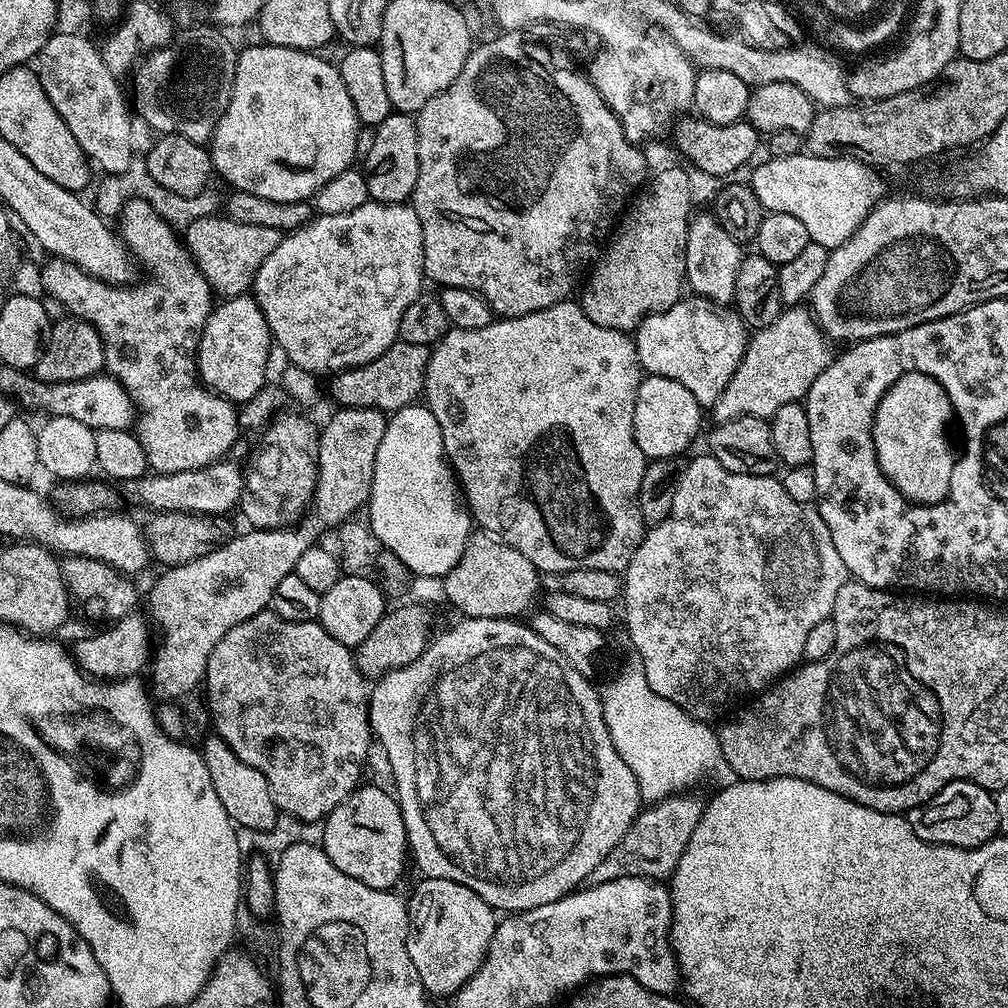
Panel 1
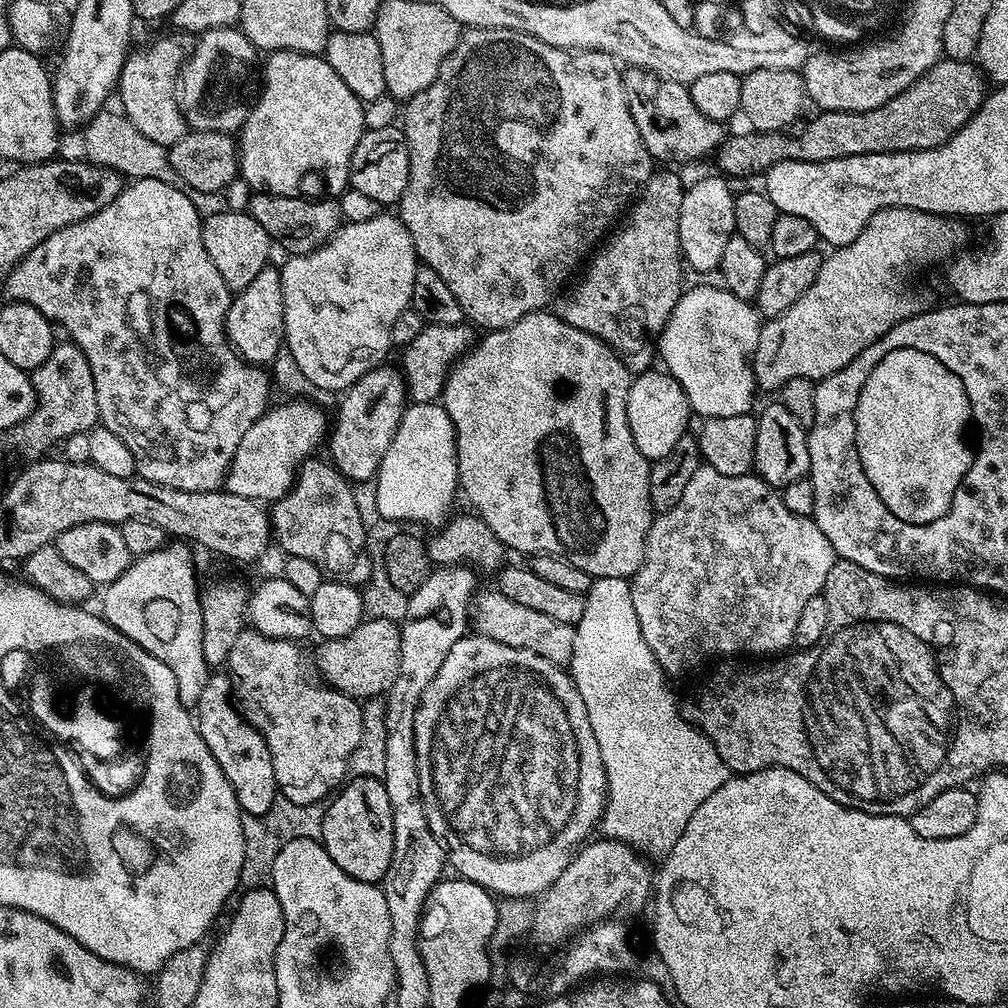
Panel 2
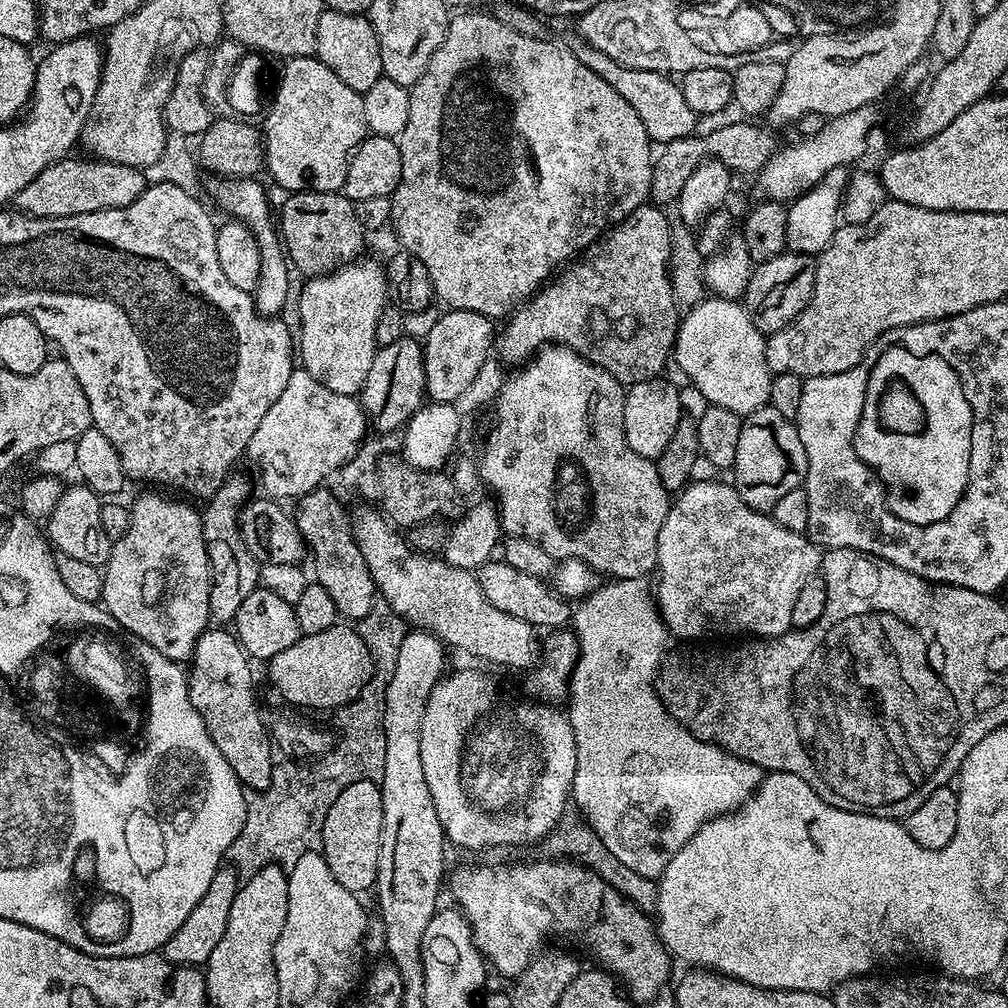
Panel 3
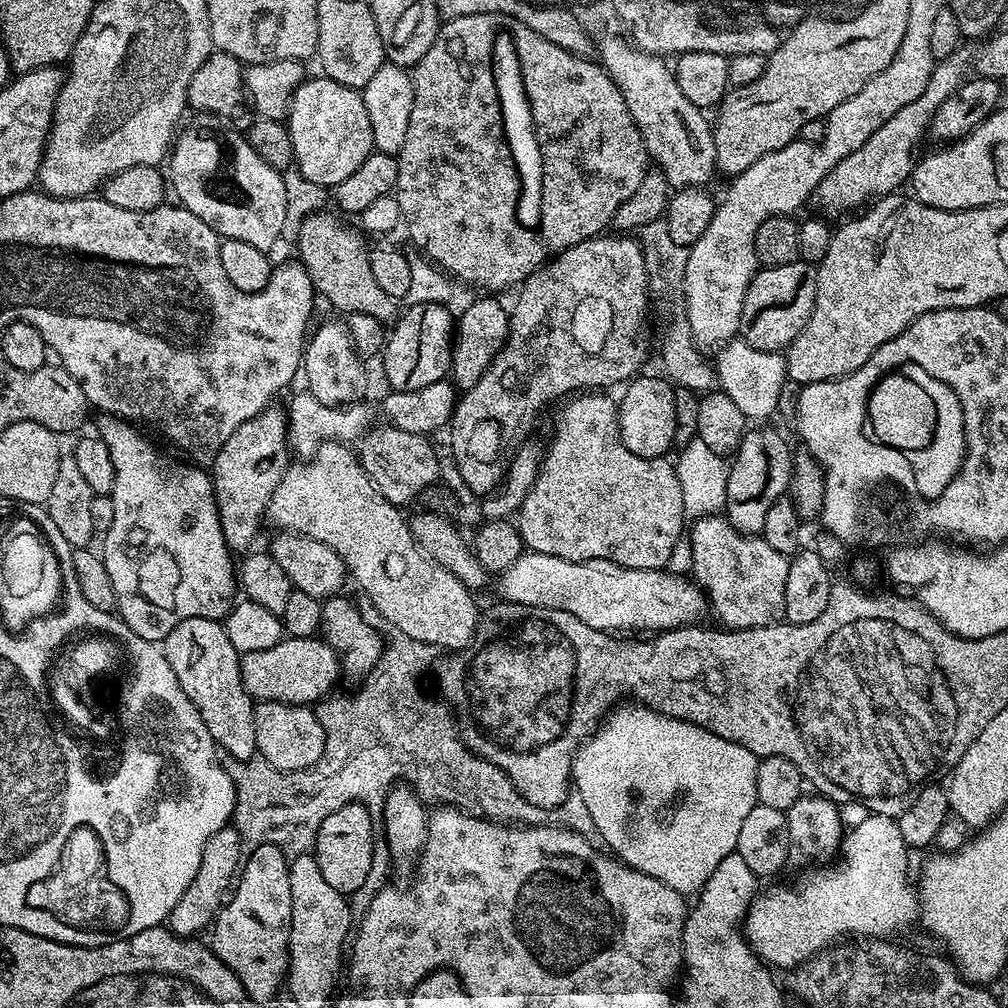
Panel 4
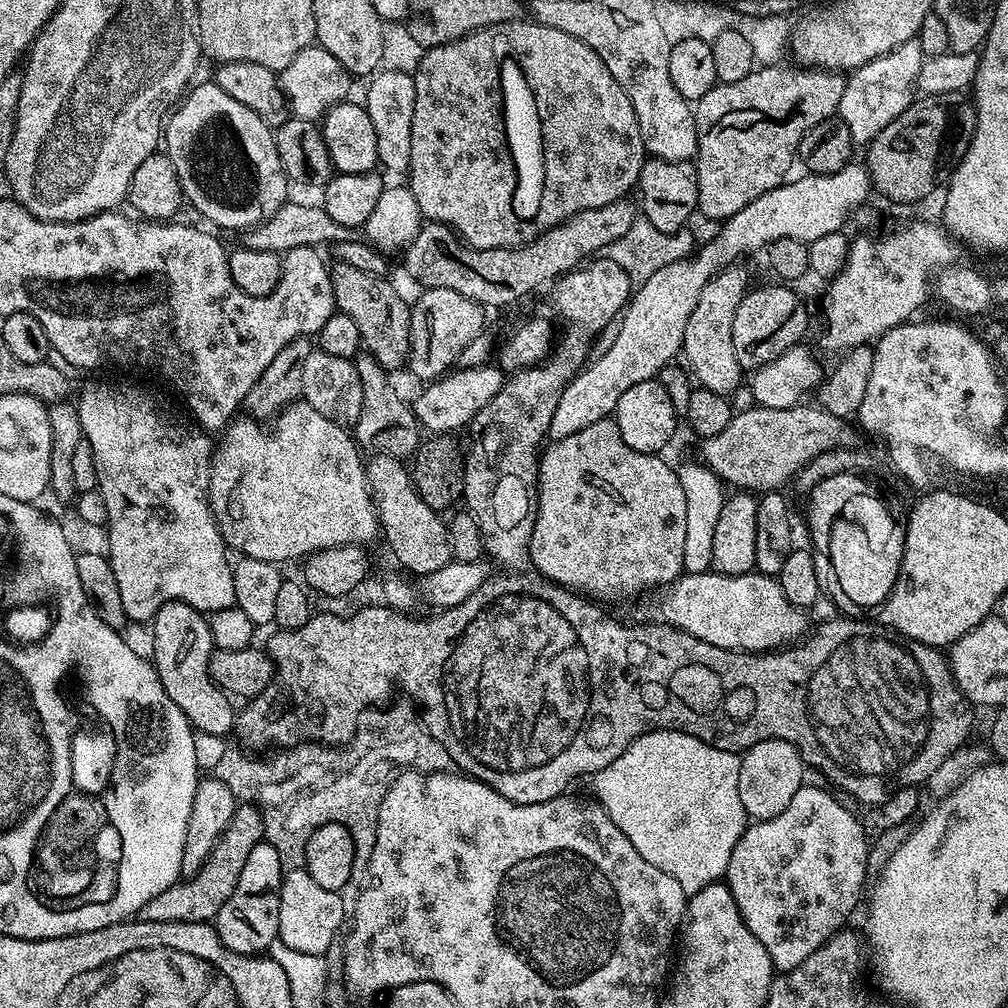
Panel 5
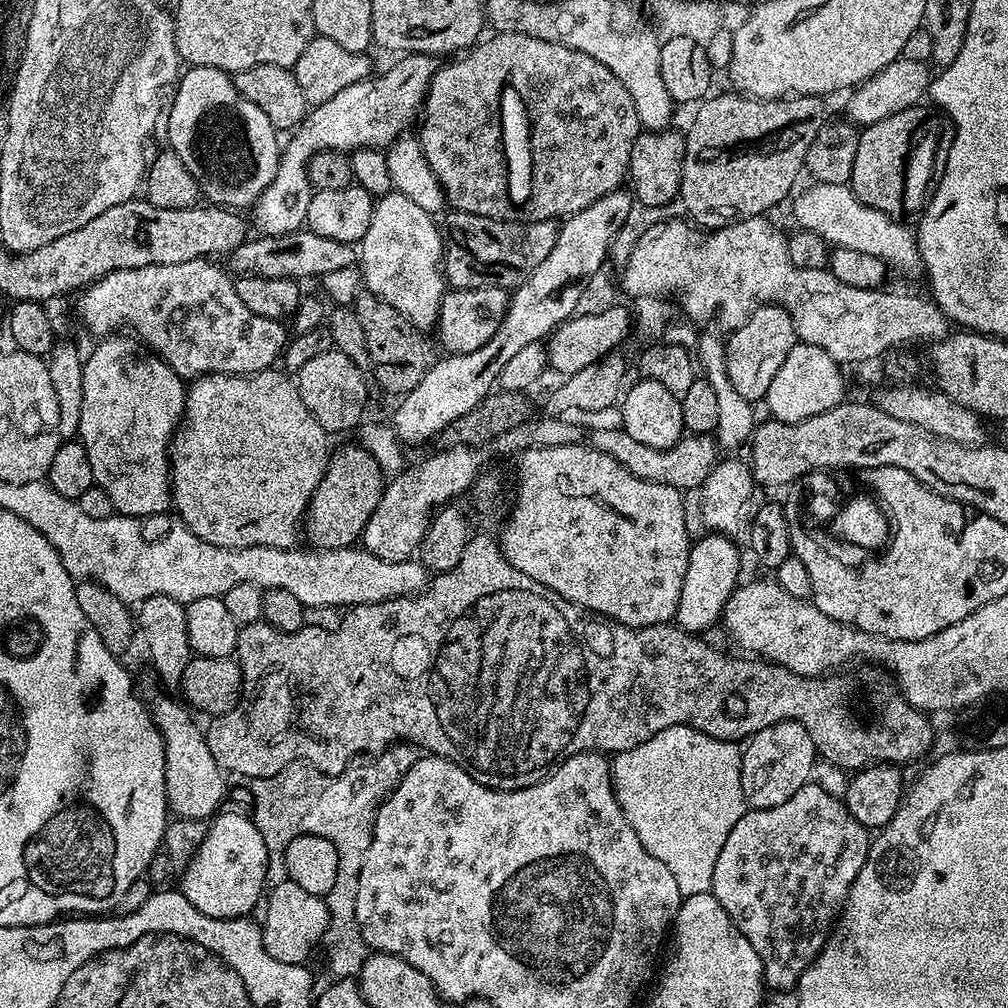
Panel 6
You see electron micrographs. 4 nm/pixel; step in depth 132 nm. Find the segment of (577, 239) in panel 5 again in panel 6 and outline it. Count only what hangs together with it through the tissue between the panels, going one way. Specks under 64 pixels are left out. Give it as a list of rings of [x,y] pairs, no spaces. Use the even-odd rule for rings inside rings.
[[[455,210],[449,211],[444,218],[444,224],[442,220],[442,239],[444,241],[442,271],[445,281],[452,288],[485,288],[486,286],[505,290],[519,288],[522,282],[526,282],[526,278],[530,274],[534,274],[534,270],[546,258],[546,254],[550,254],[558,231],[558,224],[555,220],[519,224],[513,220],[495,220]]]

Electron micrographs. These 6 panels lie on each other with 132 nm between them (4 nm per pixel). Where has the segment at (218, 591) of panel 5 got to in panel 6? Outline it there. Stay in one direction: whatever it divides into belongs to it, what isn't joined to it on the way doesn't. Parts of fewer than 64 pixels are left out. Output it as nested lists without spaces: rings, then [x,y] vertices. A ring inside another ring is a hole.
[[[109,334],[97,343],[100,345],[89,356],[87,353],[82,370],[82,422],[78,440],[90,458],[95,487],[110,494],[110,502],[114,502],[119,515],[156,516],[169,511],[172,503],[168,453],[176,429],[184,419],[186,384],[165,360],[149,351],[139,339],[124,335]]]

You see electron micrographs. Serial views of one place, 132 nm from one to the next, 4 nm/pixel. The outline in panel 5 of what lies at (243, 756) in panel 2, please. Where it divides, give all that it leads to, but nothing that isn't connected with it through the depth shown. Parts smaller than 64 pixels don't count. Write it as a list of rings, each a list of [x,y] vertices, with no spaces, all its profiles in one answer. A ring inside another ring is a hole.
[[[172,600],[168,604],[163,604],[157,610],[150,621],[150,627],[152,627],[150,659],[155,664],[158,678],[166,690],[166,694],[170,694],[174,706],[178,706],[178,710],[182,710],[182,714],[186,714],[186,718],[197,733],[203,734],[205,732],[208,736],[224,736],[227,732],[231,733],[237,713],[232,712],[233,701],[228,693],[223,692],[208,673],[208,663],[212,657],[214,645],[205,613],[200,612],[197,608],[190,607],[189,604],[183,604],[180,600]]]

